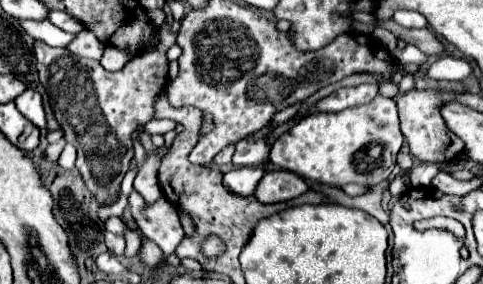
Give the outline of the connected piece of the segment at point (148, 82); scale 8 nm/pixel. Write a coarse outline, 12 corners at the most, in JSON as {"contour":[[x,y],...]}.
{"contour":[[34,41],[40,83],[76,169],[116,201],[130,135],[168,81],[158,49],[114,73]]}

